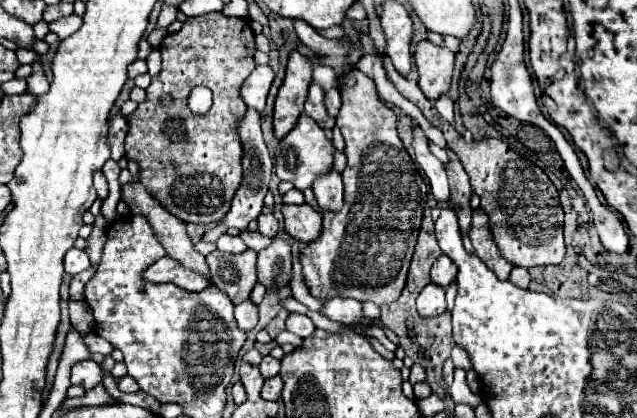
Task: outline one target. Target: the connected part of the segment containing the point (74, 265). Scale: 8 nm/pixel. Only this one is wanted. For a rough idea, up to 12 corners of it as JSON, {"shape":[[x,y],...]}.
{"shape":[[70,248],[64,270],[70,276],[90,268],[86,252]]}

